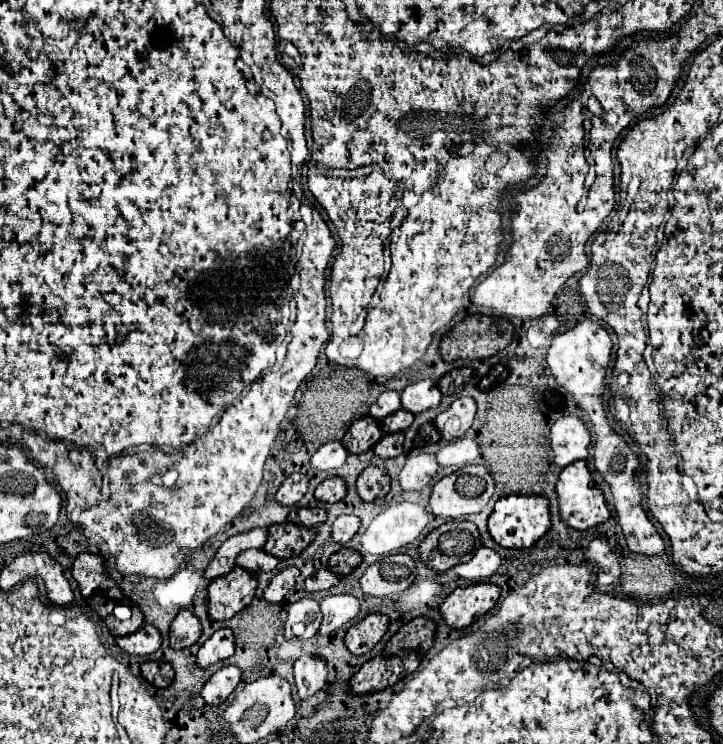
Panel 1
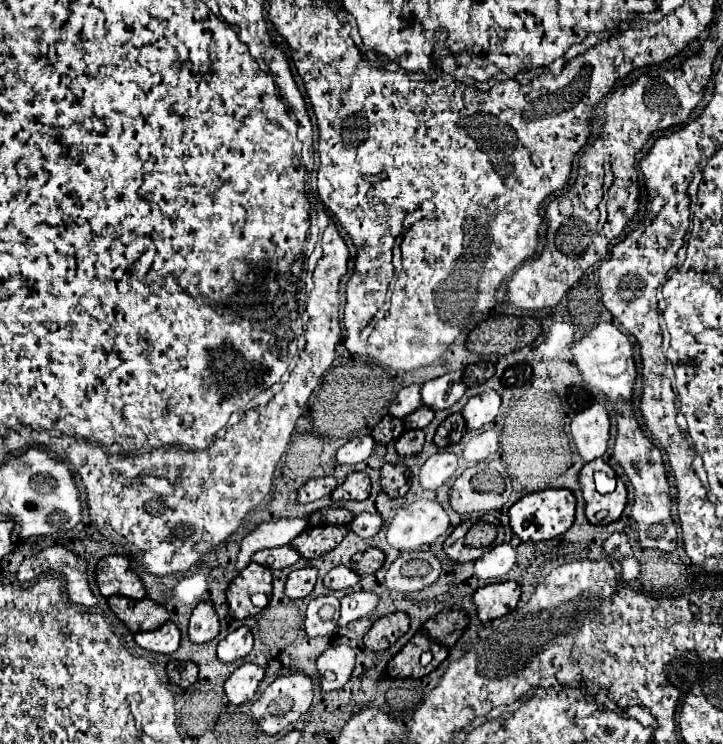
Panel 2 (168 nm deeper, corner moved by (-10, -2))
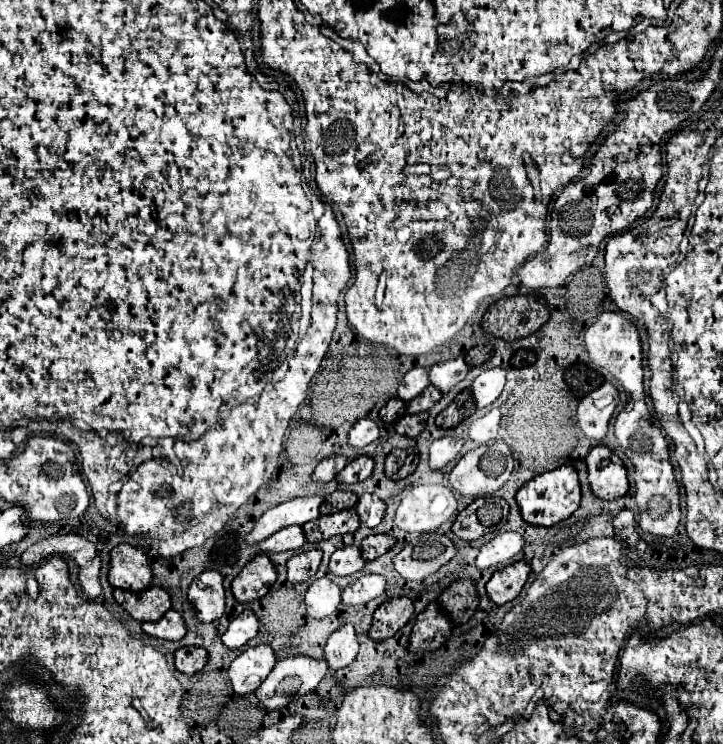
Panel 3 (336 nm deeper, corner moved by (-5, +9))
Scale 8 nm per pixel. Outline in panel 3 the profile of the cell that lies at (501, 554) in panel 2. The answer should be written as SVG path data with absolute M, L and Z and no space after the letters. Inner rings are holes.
M500 533L480 547L480 553L476 557L476 565L478 565L478 569L500 567L500 565L508 563L516 553L520 553L522 545L524 545L522 535Z

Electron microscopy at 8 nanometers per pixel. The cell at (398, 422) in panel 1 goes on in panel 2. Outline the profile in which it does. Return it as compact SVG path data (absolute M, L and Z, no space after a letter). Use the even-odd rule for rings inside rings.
M421 406L417 408L413 414L405 416L403 418L403 424L405 424L405 430L413 430L413 428L425 428L431 420L433 420L433 408L427 408L427 406Z

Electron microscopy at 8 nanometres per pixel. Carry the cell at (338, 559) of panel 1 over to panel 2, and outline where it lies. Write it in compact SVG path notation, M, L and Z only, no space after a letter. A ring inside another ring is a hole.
M367 548L365 552L357 552L351 560L351 568L355 568L355 572L359 576L367 576L377 572L385 562L385 554L379 548Z

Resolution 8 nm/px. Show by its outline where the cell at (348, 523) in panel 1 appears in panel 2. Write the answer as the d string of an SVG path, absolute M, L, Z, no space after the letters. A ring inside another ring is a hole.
M361 512L359 516L355 516L355 520L351 522L351 530L361 536L361 538L371 538L375 536L383 526L383 520L379 514L369 514L369 512Z

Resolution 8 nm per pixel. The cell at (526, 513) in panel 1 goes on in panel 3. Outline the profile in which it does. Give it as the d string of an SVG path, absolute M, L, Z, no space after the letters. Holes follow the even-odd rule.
M564 465L564 467L558 467L554 471L536 475L524 487L518 489L516 503L520 507L522 519L530 525L550 527L562 519L568 519L578 509L578 503L580 503L580 483L578 483L576 469Z

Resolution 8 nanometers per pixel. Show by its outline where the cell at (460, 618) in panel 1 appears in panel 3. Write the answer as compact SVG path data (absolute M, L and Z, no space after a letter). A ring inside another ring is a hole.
M518 561L500 571L494 571L490 581L486 583L486 593L490 601L496 605L504 605L512 601L522 591L528 579L528 573L530 573L530 567L524 561Z

